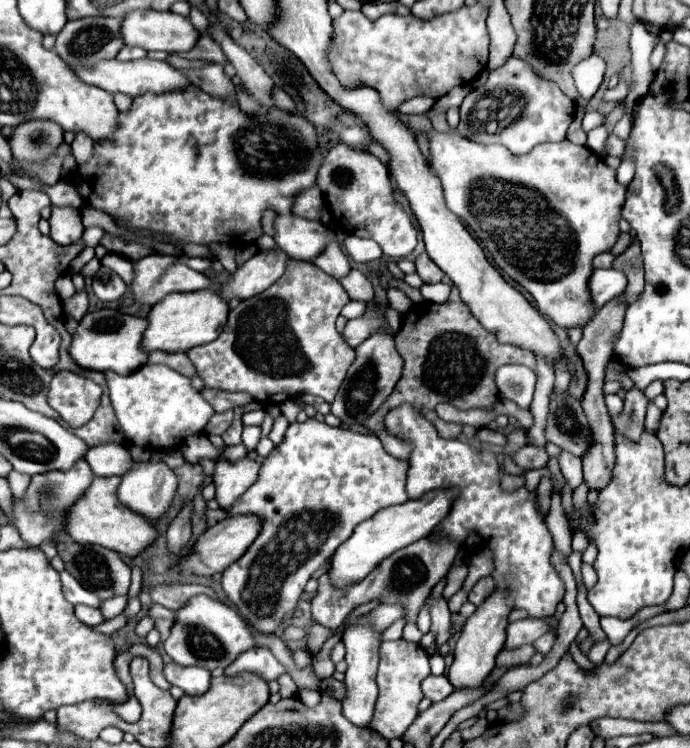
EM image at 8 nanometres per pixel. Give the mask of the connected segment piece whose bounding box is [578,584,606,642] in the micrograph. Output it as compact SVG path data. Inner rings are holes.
M582 584L580 588L578 588L578 608L580 608L580 616L582 616L582 622L584 622L584 626L588 628L588 632L594 636L594 640L596 642L600 642L600 640L604 640L606 638L606 634L602 632L602 628L600 628L600 616L596 614L596 610L592 608L592 604L588 602L588 598L586 598L586 586Z

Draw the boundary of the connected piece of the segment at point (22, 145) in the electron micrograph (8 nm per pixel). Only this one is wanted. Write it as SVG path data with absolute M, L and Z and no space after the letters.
M48 120L24 122L14 128L14 136L10 138L10 148L14 156L20 160L46 160L54 148L64 140L64 130L58 124Z

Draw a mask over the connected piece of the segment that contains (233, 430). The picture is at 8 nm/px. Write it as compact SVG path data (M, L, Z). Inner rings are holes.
M236 408L236 416L234 416L234 422L232 422L232 426L224 432L224 442L226 442L226 446L232 446L232 444L240 444L242 440L240 440L240 436L242 436L242 422L240 422L240 416L242 416L242 412L238 412L240 408Z

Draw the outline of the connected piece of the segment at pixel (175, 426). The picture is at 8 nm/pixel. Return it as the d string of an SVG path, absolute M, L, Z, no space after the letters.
M144 364L130 376L118 376L108 370L106 384L120 430L124 438L136 446L150 446L154 450L180 448L186 436L200 434L214 416L214 408L192 388L190 378L180 376L162 364Z

